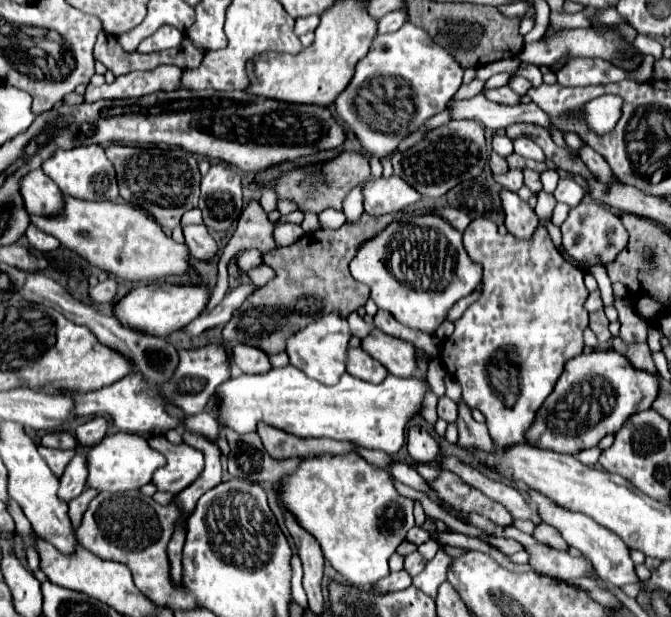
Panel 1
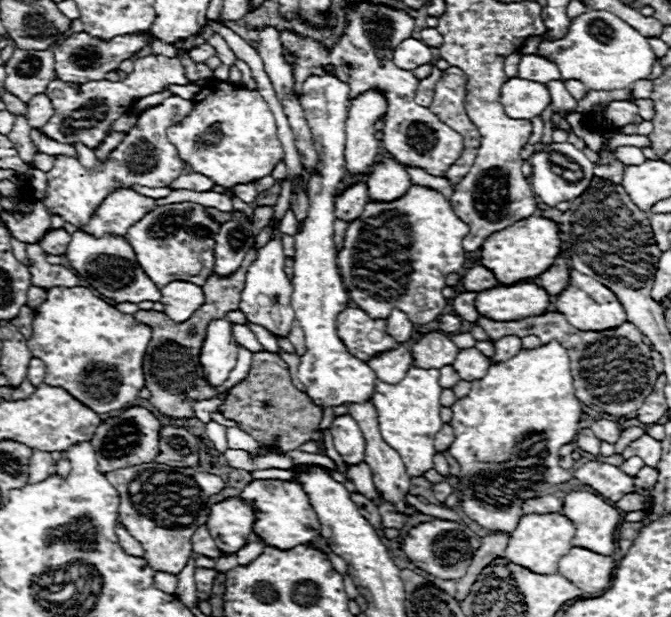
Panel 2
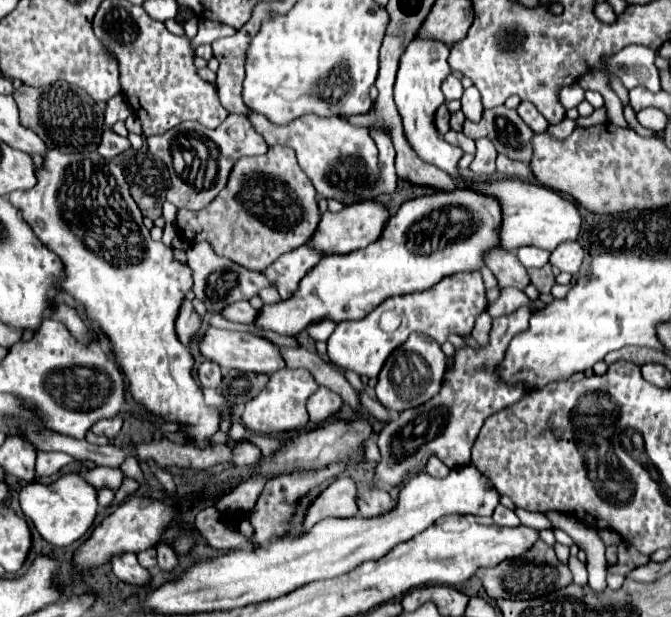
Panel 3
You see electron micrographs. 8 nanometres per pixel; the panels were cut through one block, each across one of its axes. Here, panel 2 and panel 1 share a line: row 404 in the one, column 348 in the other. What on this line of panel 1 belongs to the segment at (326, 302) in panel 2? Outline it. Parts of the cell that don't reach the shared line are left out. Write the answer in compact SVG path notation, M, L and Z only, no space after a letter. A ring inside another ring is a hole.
M338 312L322 316L318 322L312 322L298 334L290 336L286 344L286 354L290 358L290 364L300 368L308 378L314 378L326 386L334 386L340 376L346 372L346 350L350 340L350 330L346 318L342 318Z

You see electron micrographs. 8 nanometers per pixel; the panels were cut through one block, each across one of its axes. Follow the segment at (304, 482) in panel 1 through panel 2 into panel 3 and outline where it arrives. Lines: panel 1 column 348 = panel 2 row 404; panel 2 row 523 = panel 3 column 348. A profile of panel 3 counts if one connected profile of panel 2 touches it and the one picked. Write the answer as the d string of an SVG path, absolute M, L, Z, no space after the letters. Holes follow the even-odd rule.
M340 476L328 484L308 506L304 516L304 530L310 530L324 518L352 518L358 514L356 484L352 478Z

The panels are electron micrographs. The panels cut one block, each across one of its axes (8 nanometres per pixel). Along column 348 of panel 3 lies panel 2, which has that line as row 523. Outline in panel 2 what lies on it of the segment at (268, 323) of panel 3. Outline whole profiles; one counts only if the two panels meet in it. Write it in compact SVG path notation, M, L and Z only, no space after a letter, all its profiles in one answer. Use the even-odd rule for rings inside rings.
M254 480L244 486L240 498L254 506L256 520L252 530L266 546L274 546L278 550L292 550L300 544L312 544L320 536L320 520L312 510L300 484L282 480Z

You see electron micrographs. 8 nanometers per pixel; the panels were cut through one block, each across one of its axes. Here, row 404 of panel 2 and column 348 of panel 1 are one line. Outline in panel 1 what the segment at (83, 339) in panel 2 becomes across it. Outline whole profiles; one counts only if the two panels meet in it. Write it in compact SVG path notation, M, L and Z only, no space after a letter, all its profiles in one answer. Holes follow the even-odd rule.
M408 22L398 32L380 34L374 40L370 52L358 62L352 82L336 98L336 114L344 120L348 130L358 136L360 144L380 158L394 152L400 140L422 128L430 116L442 112L446 102L458 92L460 84L460 64L442 46L434 44L426 30ZM390 80L396 82L394 88L388 90ZM408 88L412 92L410 100L414 106L414 116L408 116L408 110L402 108L408 104L404 100L408 96Z

